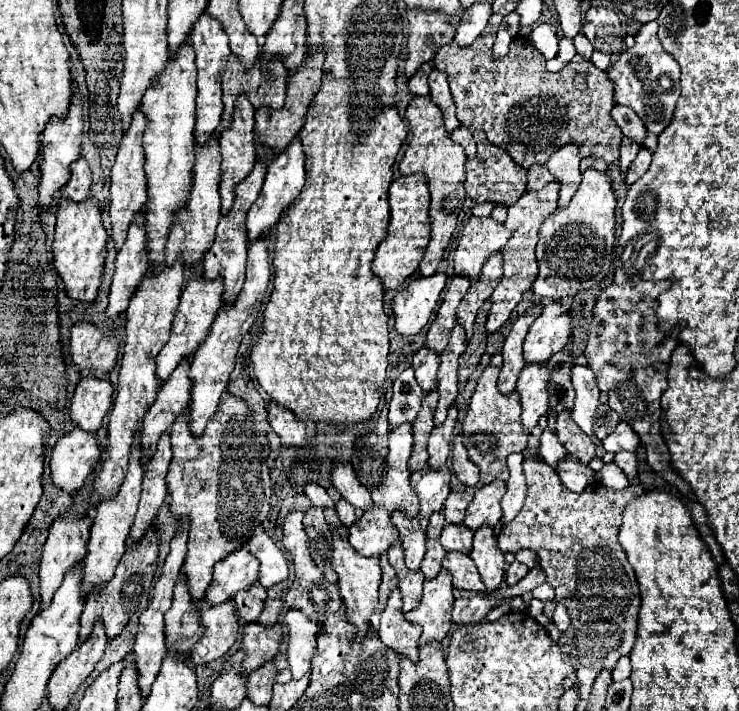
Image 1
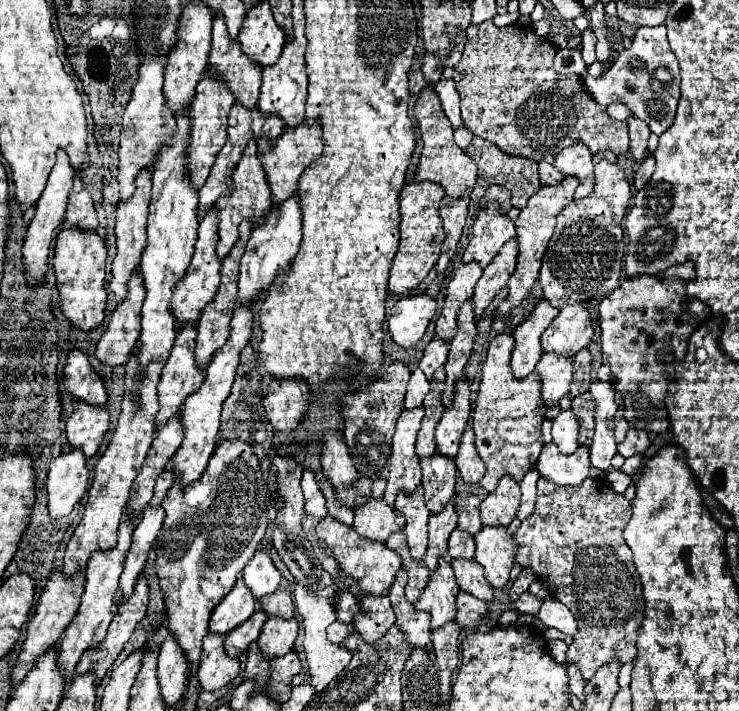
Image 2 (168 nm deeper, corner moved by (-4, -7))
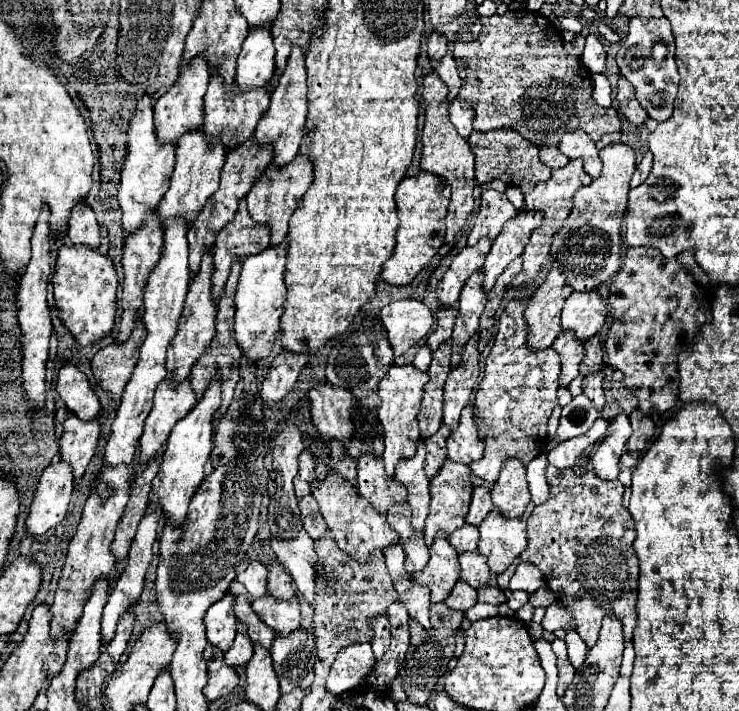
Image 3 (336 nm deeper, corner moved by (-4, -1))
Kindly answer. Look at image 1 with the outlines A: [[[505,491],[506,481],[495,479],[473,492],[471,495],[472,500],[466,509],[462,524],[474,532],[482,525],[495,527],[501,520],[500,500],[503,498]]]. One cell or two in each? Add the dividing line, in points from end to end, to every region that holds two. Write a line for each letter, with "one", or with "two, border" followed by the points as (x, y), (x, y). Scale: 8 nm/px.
A: one

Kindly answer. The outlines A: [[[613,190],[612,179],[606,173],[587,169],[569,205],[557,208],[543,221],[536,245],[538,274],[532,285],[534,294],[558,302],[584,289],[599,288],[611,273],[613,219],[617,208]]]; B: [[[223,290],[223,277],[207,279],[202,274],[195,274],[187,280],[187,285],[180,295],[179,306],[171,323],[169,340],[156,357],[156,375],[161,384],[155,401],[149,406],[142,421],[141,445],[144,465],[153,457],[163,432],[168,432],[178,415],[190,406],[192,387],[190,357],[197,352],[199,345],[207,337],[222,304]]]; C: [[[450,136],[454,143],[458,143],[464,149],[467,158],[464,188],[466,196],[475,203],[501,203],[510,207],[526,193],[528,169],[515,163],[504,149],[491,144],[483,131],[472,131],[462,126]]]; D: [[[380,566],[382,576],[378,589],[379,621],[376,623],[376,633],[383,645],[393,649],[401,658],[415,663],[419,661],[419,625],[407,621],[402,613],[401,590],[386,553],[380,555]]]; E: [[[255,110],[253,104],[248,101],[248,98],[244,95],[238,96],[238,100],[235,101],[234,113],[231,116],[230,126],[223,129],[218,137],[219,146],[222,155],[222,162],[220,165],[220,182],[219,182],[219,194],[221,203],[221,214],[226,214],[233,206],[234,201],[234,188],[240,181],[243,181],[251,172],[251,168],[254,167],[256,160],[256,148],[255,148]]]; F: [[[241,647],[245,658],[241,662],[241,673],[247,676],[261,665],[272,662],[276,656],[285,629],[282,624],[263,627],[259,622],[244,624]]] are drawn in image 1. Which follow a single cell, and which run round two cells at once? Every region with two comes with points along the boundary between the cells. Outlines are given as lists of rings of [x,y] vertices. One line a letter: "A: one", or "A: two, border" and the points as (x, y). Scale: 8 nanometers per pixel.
A: one
B: two, border (189, 358), (184, 357), (161, 383)
C: two, border (473, 131), (471, 134), (475, 144), (475, 155), (467, 160)
D: two, border (397, 588), (390, 593), (384, 609), (379, 613)
E: one
F: one

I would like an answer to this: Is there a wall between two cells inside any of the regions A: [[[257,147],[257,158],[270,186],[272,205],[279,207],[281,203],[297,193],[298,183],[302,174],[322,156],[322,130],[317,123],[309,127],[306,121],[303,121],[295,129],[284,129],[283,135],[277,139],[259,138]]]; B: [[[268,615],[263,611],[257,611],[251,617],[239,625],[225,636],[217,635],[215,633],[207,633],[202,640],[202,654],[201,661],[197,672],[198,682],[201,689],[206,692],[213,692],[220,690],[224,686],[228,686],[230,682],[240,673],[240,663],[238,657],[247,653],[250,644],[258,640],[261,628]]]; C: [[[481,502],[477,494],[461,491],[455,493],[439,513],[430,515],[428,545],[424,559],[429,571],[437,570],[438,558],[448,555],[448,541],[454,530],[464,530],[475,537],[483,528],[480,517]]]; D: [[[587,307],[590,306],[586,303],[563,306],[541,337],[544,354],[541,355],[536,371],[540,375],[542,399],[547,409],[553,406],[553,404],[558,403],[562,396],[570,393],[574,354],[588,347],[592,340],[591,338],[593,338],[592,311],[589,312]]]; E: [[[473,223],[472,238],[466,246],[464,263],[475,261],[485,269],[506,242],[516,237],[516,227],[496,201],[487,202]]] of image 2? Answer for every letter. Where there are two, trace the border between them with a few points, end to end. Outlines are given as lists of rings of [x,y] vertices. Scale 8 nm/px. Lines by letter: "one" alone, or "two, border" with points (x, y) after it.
A: one
B: two, border (225, 636), (223, 640), (224, 651), (230, 657), (237, 659)
C: two, border (452, 499), (457, 515), (457, 528)
D: two, border (544, 352), (555, 351), (559, 354), (573, 357)
E: one

